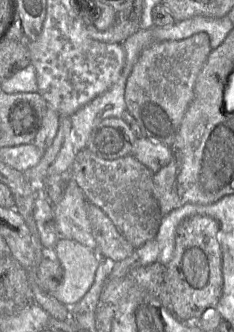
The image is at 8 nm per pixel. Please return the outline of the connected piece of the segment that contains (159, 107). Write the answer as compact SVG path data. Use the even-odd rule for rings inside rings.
M205 32L179 41L157 42L142 50L127 78L124 100L143 136L171 147L193 99L197 76L211 51Z

